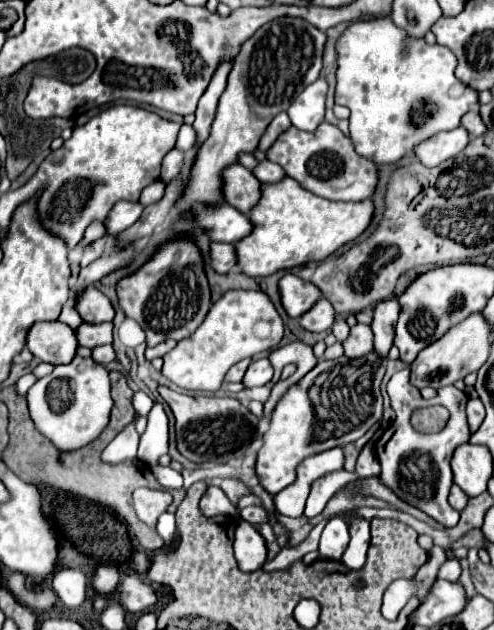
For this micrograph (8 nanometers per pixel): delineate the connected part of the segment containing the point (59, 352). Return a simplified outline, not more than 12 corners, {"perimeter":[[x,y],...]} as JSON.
{"perimeter":[[35,322],[27,350],[49,364],[69,364],[77,340],[67,324]]}

